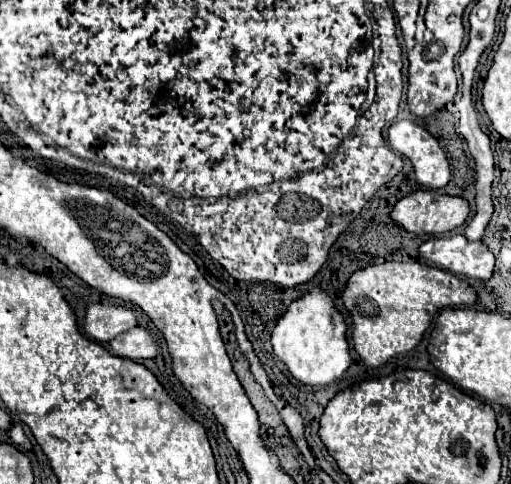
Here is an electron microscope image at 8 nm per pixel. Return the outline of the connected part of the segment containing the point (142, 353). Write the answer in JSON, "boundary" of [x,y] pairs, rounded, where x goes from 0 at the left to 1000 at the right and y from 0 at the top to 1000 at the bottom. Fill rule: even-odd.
{"boundary":[[[260,676],[256,684],[245,684],[241,692],[229,692],[225,700],[217,700],[209,709],[209,717],[245,742],[256,746],[280,746],[280,742],[299,742],[307,733],[303,725],[303,705],[295,700],[295,692],[276,680],[276,676]]]}

